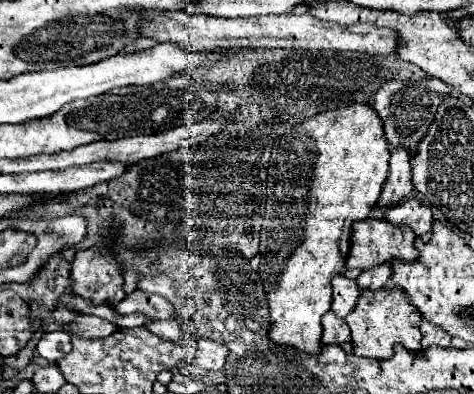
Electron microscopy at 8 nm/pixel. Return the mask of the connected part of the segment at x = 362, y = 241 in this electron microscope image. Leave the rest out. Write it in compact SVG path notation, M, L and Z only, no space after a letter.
M362 220L354 224L352 232L352 246L350 246L350 256L346 266L348 268L358 268L358 270L370 270L378 264L392 264L394 260L402 262L414 262L418 260L418 250L414 248L414 232L404 226L394 226L388 224L386 220Z

